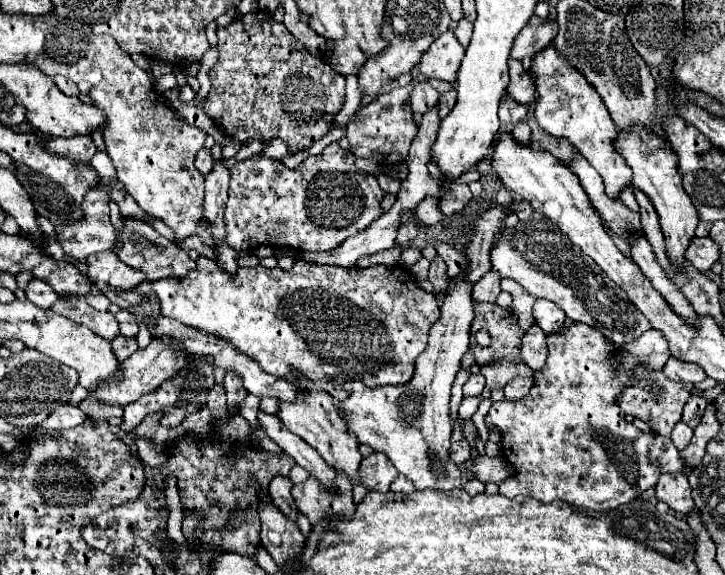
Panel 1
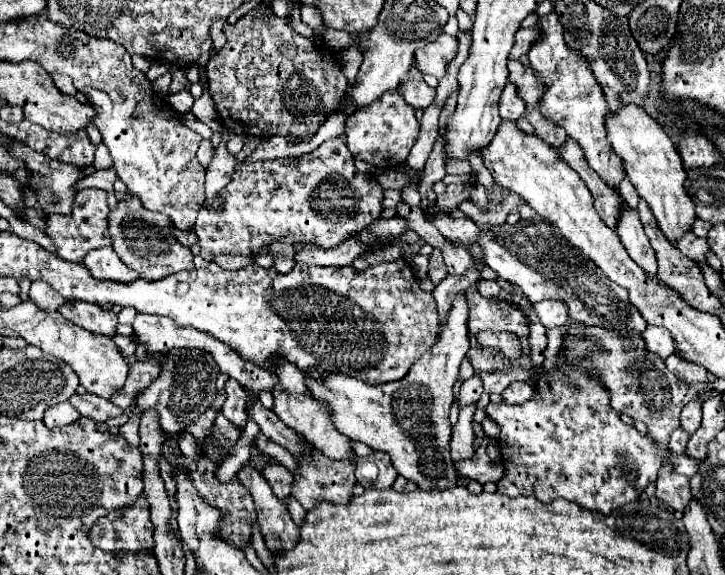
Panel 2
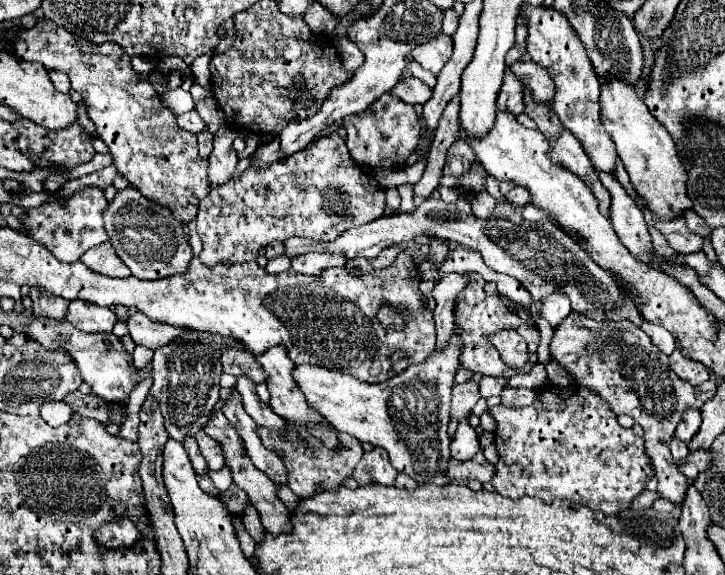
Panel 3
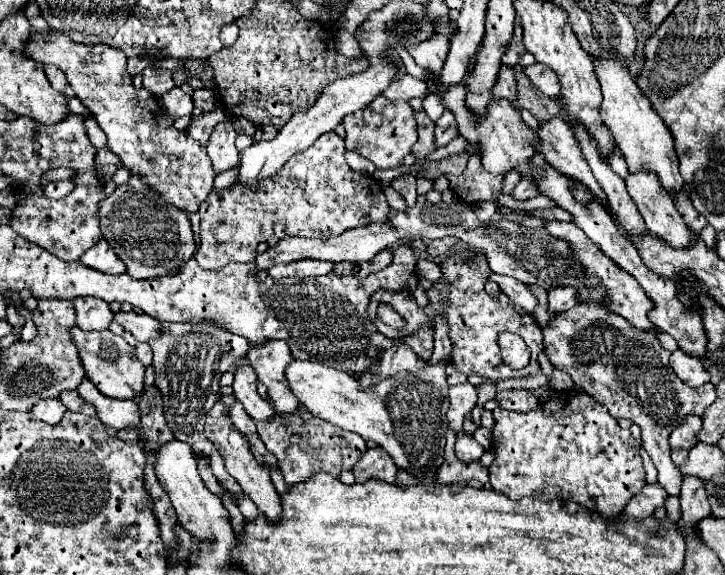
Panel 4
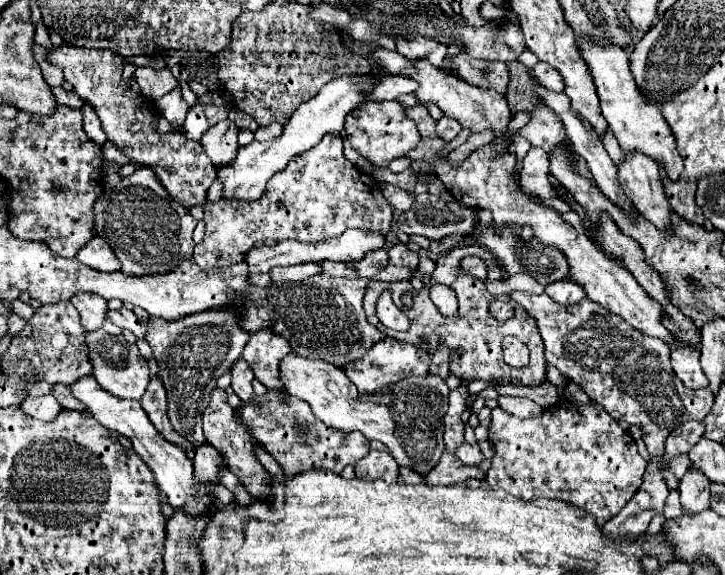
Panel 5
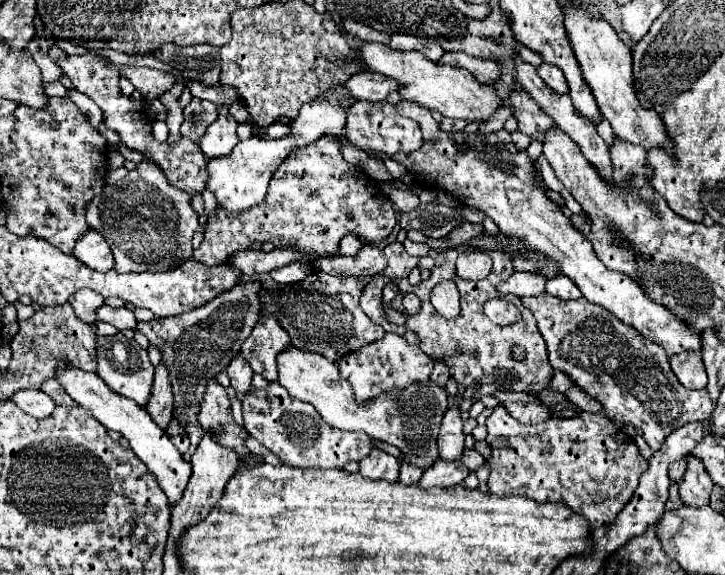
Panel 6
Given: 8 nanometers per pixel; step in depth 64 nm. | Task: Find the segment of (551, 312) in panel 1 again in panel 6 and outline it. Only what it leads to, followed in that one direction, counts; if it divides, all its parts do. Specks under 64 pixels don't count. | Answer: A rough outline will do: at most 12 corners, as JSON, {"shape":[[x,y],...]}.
{"shape":[[558,274],[546,282],[546,292],[562,300],[580,298],[576,284]]}

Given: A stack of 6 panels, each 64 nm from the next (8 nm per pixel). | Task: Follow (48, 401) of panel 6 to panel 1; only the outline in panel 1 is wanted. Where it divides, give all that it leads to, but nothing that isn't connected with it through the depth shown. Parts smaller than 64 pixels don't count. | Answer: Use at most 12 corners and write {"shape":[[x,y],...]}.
{"shape":[[60,404],[42,422],[46,430],[82,424],[86,414],[72,404]]}

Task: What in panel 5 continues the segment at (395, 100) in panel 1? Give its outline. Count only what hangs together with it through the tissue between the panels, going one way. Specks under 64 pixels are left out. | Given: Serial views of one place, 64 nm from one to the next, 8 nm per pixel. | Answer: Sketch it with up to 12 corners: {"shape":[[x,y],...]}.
{"shape":[[364,100],[346,116],[346,138],[374,166],[420,142],[398,102]]}

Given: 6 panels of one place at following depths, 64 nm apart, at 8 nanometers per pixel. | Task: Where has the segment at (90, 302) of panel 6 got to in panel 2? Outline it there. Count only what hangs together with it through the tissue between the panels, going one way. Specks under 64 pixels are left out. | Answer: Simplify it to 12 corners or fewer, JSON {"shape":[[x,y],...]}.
{"shape":[[68,300],[60,314],[88,332],[114,336],[118,316],[98,304]]}

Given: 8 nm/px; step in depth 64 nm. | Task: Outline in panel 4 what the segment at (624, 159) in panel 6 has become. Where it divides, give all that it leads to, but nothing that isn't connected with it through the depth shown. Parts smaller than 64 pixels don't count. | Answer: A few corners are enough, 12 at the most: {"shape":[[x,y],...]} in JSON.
{"shape":[[650,170],[624,178],[646,228],[682,248],[690,230]]}

